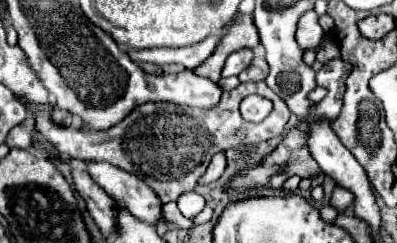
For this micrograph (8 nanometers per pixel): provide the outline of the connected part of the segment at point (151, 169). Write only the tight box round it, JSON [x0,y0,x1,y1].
[26,81,290,203]

